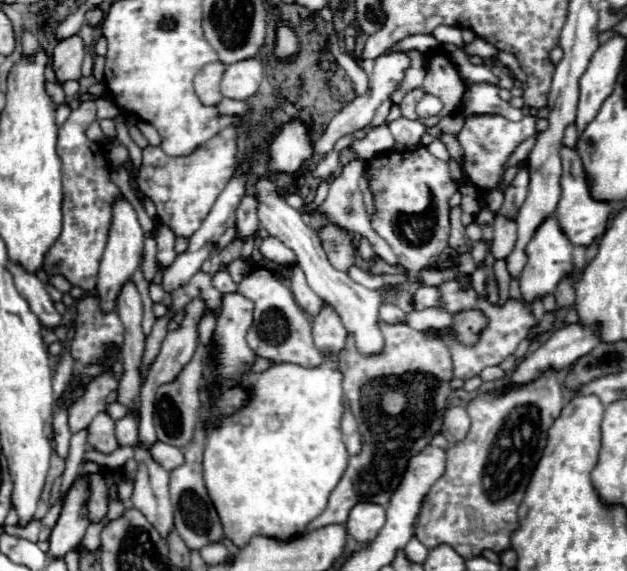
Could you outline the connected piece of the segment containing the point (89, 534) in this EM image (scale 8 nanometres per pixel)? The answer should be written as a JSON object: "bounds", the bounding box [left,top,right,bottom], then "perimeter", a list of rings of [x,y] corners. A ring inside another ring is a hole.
{"bounds":[82,522,104,550],"perimeter":[[[90,522],[88,530],[86,530],[86,536],[82,540],[82,546],[86,550],[96,550],[100,546],[100,532],[102,532],[102,526],[104,522]]]}

